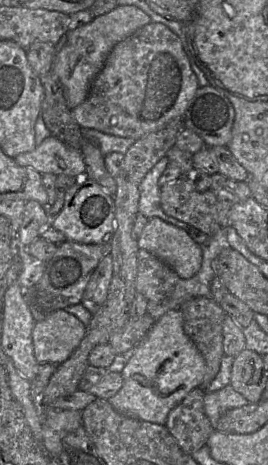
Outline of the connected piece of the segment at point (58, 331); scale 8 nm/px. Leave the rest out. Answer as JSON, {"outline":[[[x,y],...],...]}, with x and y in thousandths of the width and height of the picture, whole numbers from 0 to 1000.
{"outline":[[[239,665],[175,675],[119,712],[127,763],[146,781],[243,778],[317,725],[325,701]]]}

